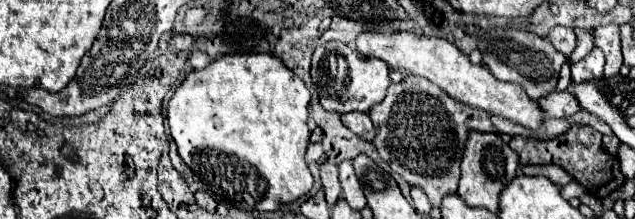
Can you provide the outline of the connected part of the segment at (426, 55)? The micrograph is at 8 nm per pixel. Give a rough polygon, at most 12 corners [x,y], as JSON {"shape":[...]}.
{"shape":[[363,31],[355,45],[427,77],[461,103],[537,129],[519,85],[491,77],[447,39]]}

